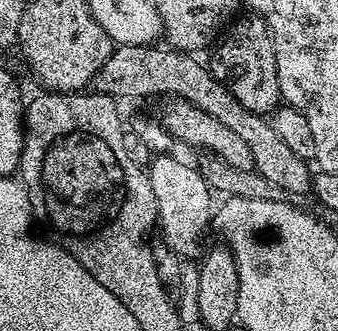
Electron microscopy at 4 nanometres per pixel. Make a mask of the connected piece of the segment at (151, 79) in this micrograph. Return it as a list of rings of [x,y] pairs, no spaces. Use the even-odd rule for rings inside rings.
[[[158,44],[120,45],[115,48],[109,59],[105,59],[101,71],[97,71],[93,82],[94,92],[105,93],[116,99],[159,97],[193,103],[193,107],[201,107],[205,115],[213,115],[213,119],[225,123],[229,131],[237,131],[237,136],[248,144],[249,151],[253,153],[254,170],[267,182],[293,195],[310,192],[313,185],[310,164],[282,142],[268,118],[242,106],[230,87],[220,82],[204,62],[202,65],[198,56],[180,53],[178,49],[170,47],[159,48]]]

